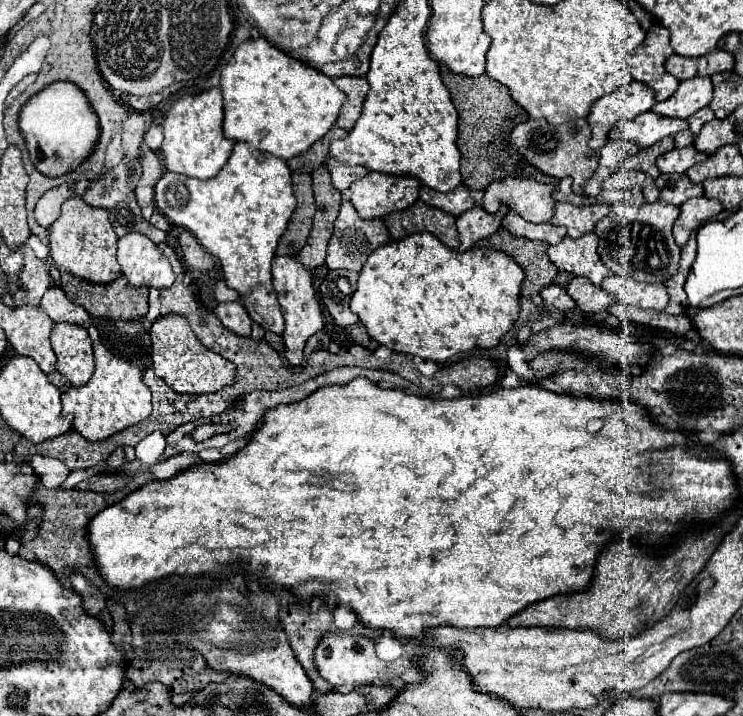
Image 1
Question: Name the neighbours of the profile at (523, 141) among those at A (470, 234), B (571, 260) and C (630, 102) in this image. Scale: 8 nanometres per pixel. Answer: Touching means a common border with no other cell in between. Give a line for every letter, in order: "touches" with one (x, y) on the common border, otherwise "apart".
A: apart
B: apart
C: touches (591, 136)

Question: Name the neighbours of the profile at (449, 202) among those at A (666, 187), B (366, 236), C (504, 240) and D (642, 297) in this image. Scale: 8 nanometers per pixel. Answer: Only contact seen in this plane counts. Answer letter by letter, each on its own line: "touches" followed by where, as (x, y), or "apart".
A: apart
B: apart
C: apart
D: apart

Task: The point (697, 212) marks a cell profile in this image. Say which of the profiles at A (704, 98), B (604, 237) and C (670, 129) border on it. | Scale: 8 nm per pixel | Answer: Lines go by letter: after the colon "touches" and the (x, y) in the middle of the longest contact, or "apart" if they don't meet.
A: apart
B: touches (672, 229)
C: apart

